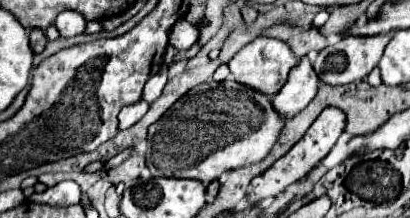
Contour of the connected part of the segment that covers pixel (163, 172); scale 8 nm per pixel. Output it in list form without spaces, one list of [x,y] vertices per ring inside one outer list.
[[[226,79],[216,83],[214,97],[194,97],[198,101],[180,101],[180,111],[166,111],[162,119],[158,119],[148,129],[148,153],[146,165],[152,177],[182,177],[182,179],[200,179],[206,185],[218,179],[224,171],[238,169],[244,165],[252,165],[262,161],[272,147],[278,143],[282,127],[288,119],[282,119],[278,111],[272,107],[272,99],[262,95],[260,91],[250,91],[250,87]]]

